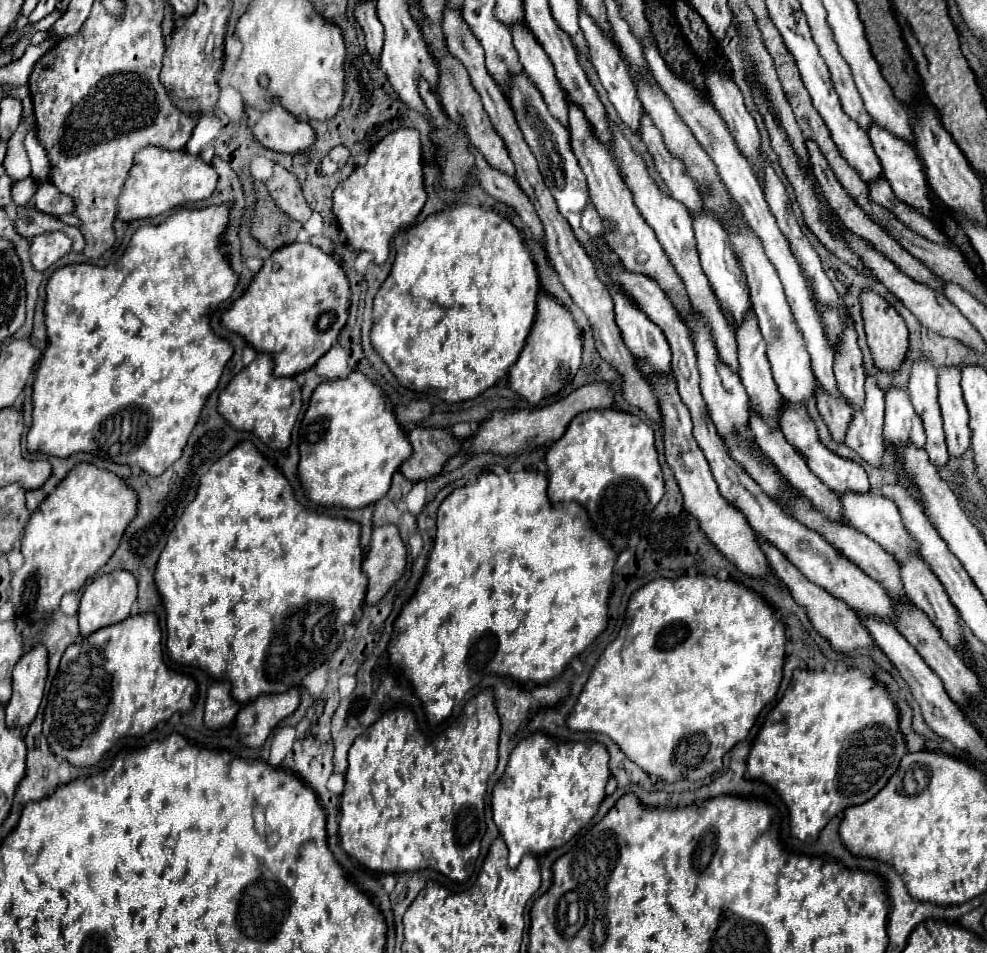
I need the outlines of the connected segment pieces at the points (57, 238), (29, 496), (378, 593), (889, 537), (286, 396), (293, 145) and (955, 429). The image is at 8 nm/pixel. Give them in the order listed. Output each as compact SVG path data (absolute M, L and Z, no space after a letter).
M50 232L36 236L30 246L30 260L38 272L44 272L56 260L66 256L72 250L72 240L66 234Z
M38 488L38 490L28 490L28 492L26 492L26 504L28 504L28 510L34 512L34 510L38 508L38 504L40 504L44 498L46 498L46 492L44 492L42 488Z
M394 524L374 528L370 552L364 558L368 576L366 604L376 604L402 578L406 566L406 546Z
M836 492L838 502L842 506L842 520L844 524L856 528L858 532L866 534L868 538L872 538L874 542L878 542L884 550L892 552L898 558L906 558L908 554L916 554L918 556L918 544L910 538L910 534L906 532L906 528L900 522L900 514L898 508L894 506L892 500L886 500L874 492L870 494L856 494L856 492Z
M258 354L252 364L238 372L230 384L220 392L218 412L232 424L236 430L254 432L268 448L284 450L290 446L290 432L302 408L300 384L294 378L274 376L274 362L270 354Z
M274 104L268 112L246 112L254 138L268 150L280 154L306 154L316 142L312 126L296 120L278 104Z
M940 366L938 370L938 404L944 420L946 444L950 456L960 458L970 446L968 410L960 388L958 366Z

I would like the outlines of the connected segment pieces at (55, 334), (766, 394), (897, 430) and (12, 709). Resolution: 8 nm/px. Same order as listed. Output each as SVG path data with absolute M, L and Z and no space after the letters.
M228 202L220 206L200 208L200 210L190 210L190 208L176 210L158 226L140 226L130 238L126 252L116 262L104 268L98 268L92 264L70 264L70 266L58 268L50 276L46 284L48 298L44 308L46 328L48 328L48 348L42 354L40 368L36 372L36 382L34 382L34 412L32 412L32 428L28 432L30 452L42 452L42 454L58 456L58 458L68 458L74 452L90 452L94 456L112 460L116 464L138 466L150 476L160 476L168 466L172 466L182 456L186 440L200 418L206 398L218 386L218 380L228 360L234 354L234 348L230 346L230 342L214 334L210 326L210 310L222 304L224 300L228 300L240 282L240 276L232 270L230 260L222 252L224 232L230 222L230 210L232 210L232 204Z
M746 312L746 316L742 318L742 322L736 328L736 344L738 344L738 360L740 360L740 378L742 384L750 396L750 404L752 408L756 408L756 412L760 412L762 416L766 416L766 420L774 426L778 426L778 410L782 404L782 396L774 384L772 372L770 372L770 362L766 358L766 342L758 330L758 318L754 312Z
M894 384L888 386L884 390L886 394L886 418L884 418L884 442L892 442L892 444L914 444L918 448L924 446L926 442L926 432L922 426L922 420L918 418L918 414L912 408L910 402L910 394L906 388L896 388Z
M36 644L14 666L12 680L14 692L6 704L6 724L26 728L42 702L44 684L48 676L48 652L42 644Z

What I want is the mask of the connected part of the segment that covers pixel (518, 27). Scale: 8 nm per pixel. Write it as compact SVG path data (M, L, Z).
M516 22L512 30L514 46L520 54L520 62L524 66L524 72L530 76L530 80L536 84L536 88L542 92L544 102L554 118L558 118L564 126L568 126L568 110L564 102L564 92L558 86L554 66L548 58L548 54L542 50L542 44L534 40L534 34L530 34L528 26L522 22Z

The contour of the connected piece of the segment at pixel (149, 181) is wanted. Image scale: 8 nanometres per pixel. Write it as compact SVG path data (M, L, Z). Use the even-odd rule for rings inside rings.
M146 146L134 156L134 166L124 186L124 194L118 200L118 218L124 222L138 218L156 218L172 208L208 200L216 188L216 172L212 164L206 164L200 156L192 156L186 150L164 150L158 146Z

